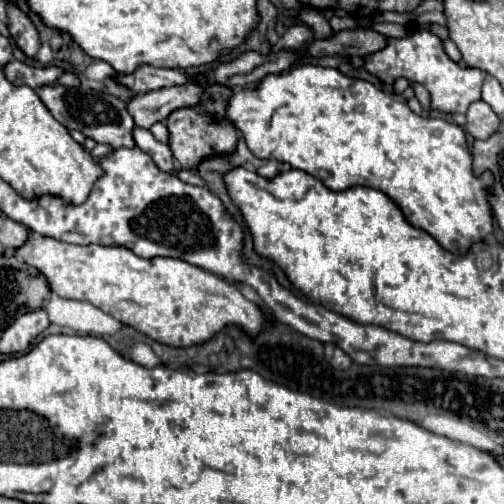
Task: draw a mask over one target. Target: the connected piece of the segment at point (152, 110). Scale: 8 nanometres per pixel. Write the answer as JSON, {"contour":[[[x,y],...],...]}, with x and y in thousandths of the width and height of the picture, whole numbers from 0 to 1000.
{"contour":[[[381,157],[373,169],[361,173],[333,173],[270,188],[254,200],[250,212],[270,252],[298,256],[306,244],[325,240],[345,216],[397,212],[397,204],[401,204],[401,177],[389,165],[389,157]]]}

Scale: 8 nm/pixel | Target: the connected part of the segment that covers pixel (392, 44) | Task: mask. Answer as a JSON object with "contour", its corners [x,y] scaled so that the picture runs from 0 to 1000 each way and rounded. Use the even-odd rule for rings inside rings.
{"contour":[[[849,50],[821,54],[821,62],[802,77],[770,77],[758,101],[722,117],[722,133],[762,165],[782,165],[790,153],[806,153],[817,165],[837,165],[853,185],[853,212],[877,224],[925,224],[929,208],[952,196],[956,161],[964,153],[952,137],[913,133],[901,125],[877,97],[877,81],[849,62]]]}

